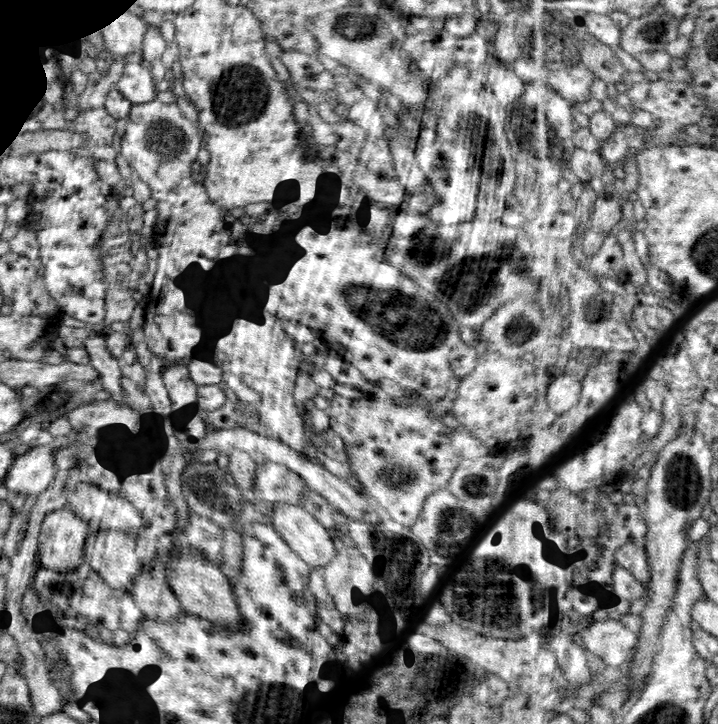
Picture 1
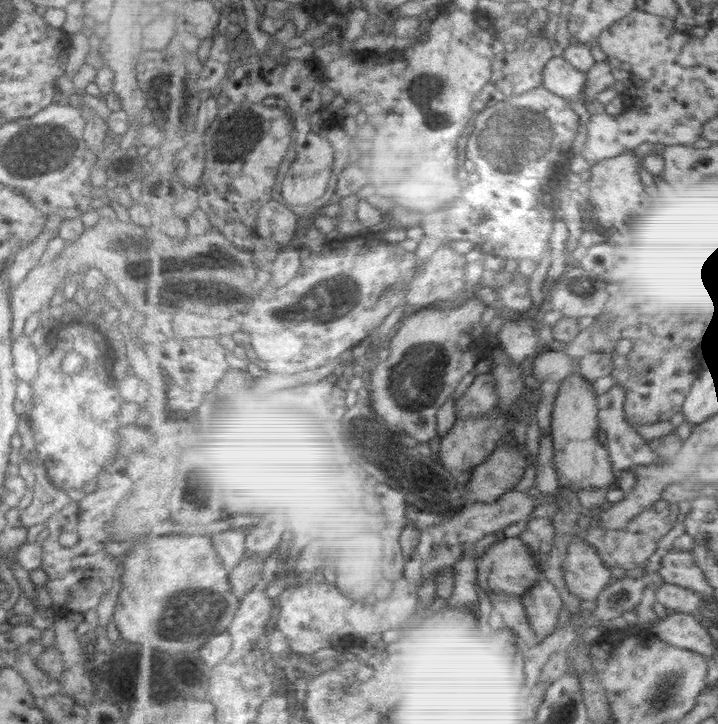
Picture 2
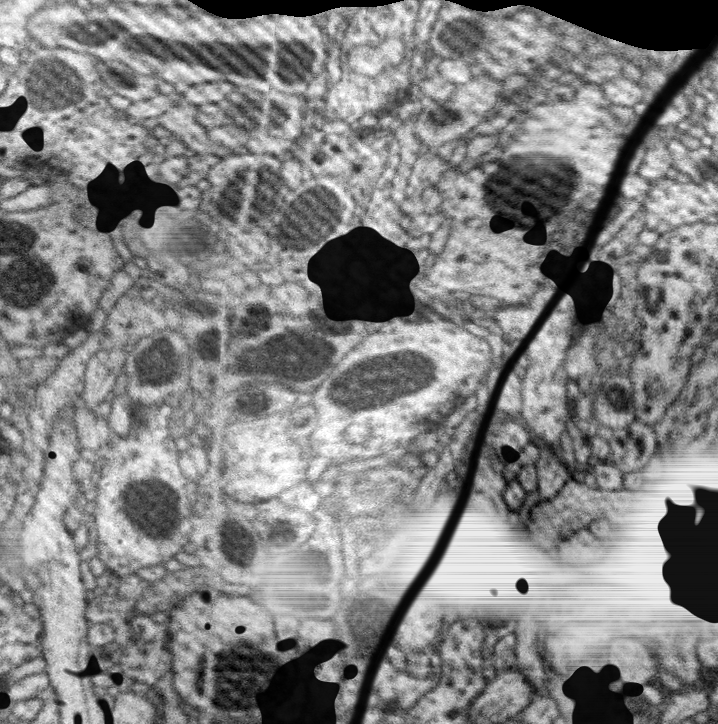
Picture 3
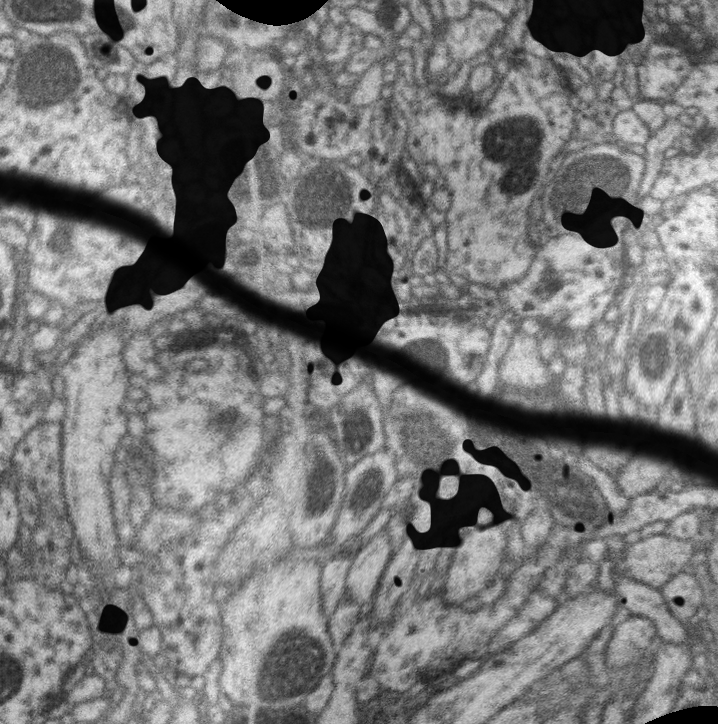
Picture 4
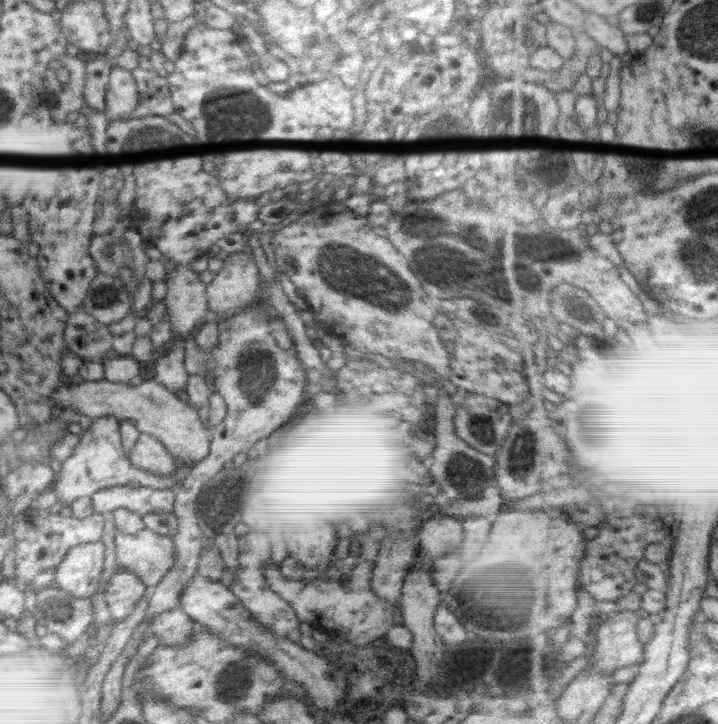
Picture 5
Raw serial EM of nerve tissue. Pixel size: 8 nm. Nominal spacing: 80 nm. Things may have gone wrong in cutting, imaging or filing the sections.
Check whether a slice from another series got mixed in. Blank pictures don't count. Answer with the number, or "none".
none

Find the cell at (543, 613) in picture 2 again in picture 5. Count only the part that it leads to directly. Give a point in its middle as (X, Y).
(122, 591)

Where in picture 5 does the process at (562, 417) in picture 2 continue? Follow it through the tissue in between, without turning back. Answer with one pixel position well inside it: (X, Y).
(98, 461)

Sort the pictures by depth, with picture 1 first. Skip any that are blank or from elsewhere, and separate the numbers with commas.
1, 3, 5, 4, 2

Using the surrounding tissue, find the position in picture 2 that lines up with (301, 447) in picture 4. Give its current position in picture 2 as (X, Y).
(165, 448)

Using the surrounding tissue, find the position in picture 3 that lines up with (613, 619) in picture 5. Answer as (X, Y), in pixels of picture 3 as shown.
(138, 700)

